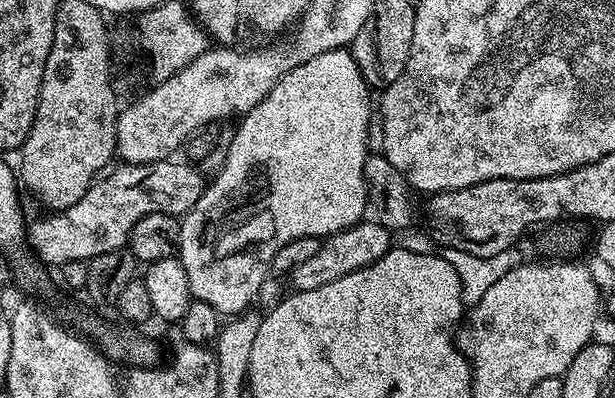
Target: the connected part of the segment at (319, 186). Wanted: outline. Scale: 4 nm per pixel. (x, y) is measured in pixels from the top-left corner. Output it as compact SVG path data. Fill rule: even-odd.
M350 48L334 49L333 51L321 51L321 55L313 55L313 59L302 61L297 67L293 67L269 91L269 95L265 95L265 99L261 99L261 103L257 103L257 107L242 114L240 121L243 122L234 126L235 134L228 148L223 169L214 174L212 181L215 182L212 185L210 182L204 188L201 199L197 199L194 209L189 210L181 221L181 239L179 240L181 260L191 280L191 292L198 300L208 301L213 308L220 311L226 311L228 308L232 314L238 315L243 313L239 307L239 289L247 289L247 285L243 285L243 269L239 269L239 261L235 261L235 265L231 265L231 257L227 257L227 253L219 253L219 261L223 261L223 265L199 265L199 261L215 261L215 253L191 253L191 245L263 245L263 269L271 273L271 260L276 251L285 247L286 244L302 237L326 239L334 233L345 231L364 220L366 213L363 212L366 209L368 212L369 209L369 196L363 168L369 154L367 132L371 129L371 113L373 117L371 96L373 96L372 90L369 88L367 80L361 75Z

